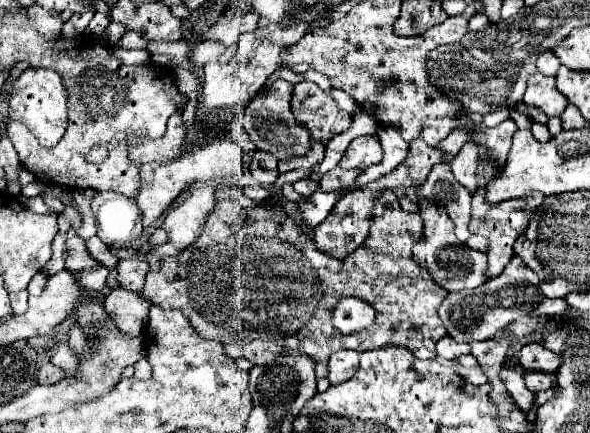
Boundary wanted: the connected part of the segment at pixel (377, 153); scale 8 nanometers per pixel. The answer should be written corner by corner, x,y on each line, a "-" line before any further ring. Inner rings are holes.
365,136
365,138
355,138
347,150
343,152
339,166
341,168
367,168
371,164
379,164
383,158
381,144
377,136

